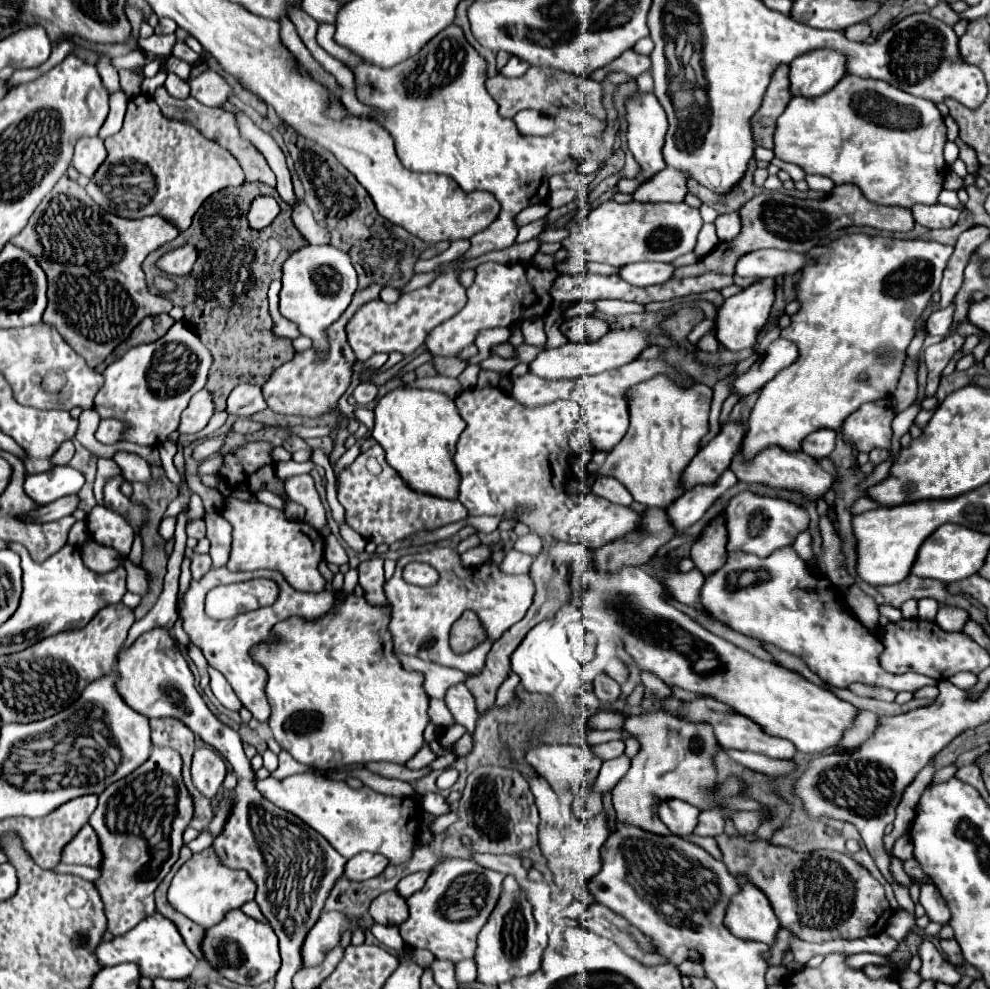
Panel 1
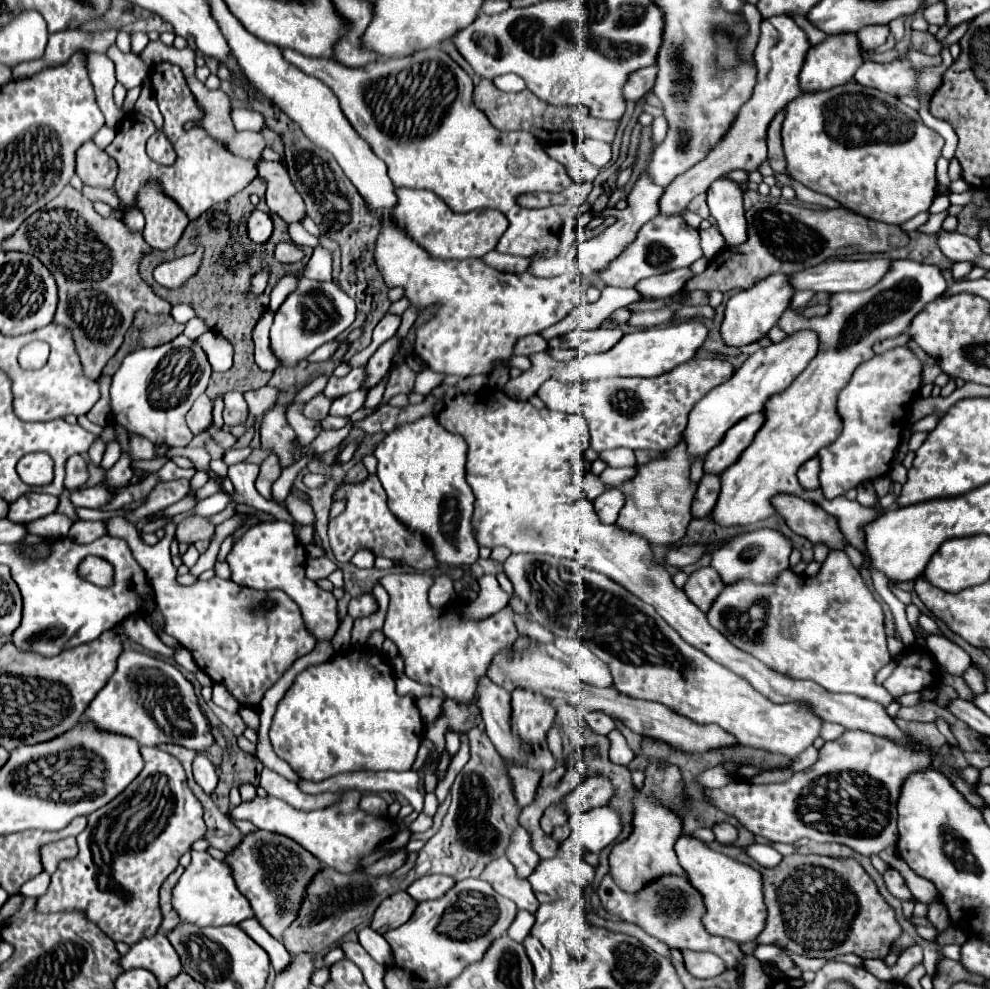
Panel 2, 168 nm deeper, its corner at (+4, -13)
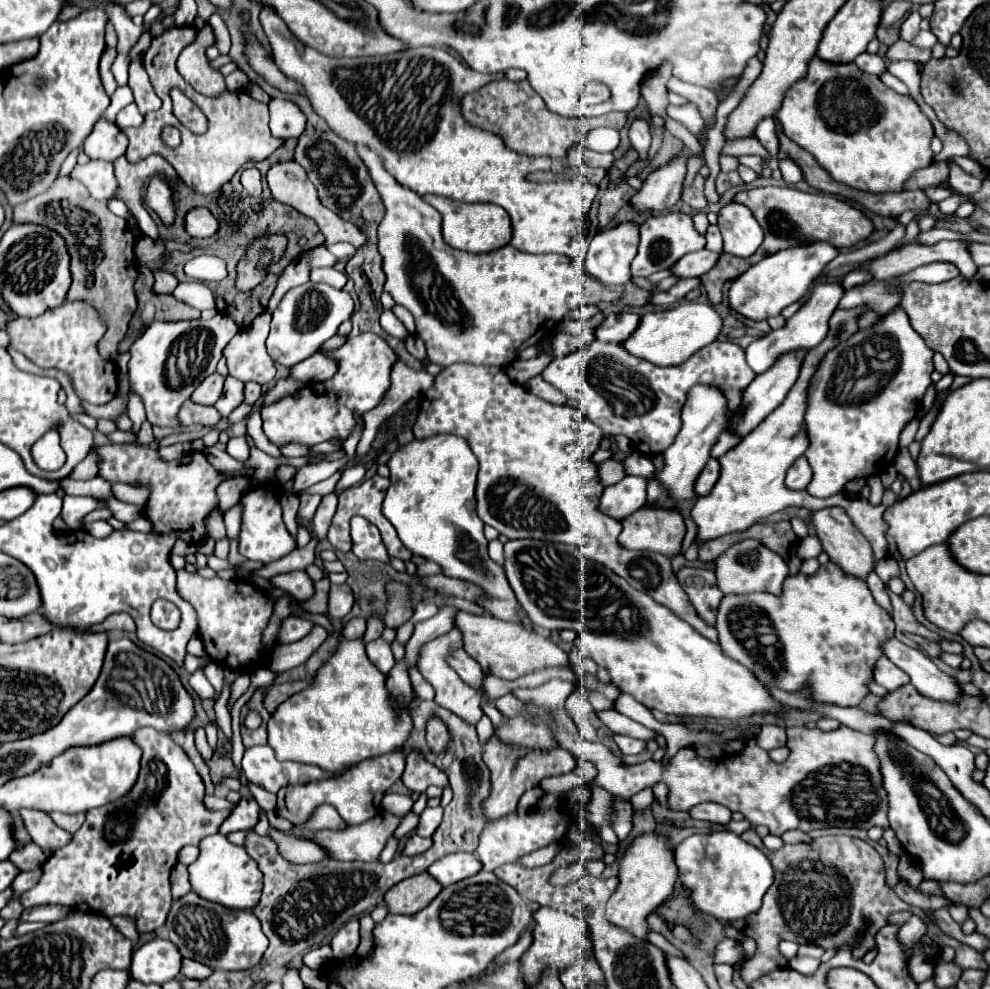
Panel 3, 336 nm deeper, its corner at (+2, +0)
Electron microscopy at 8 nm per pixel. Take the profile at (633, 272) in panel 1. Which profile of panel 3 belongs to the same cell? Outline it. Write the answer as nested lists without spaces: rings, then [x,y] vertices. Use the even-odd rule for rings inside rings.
[[[708,249],[688,253],[670,267],[670,273],[678,279],[682,279],[682,277],[700,277],[702,273],[712,269],[712,265],[718,261],[718,257],[720,257],[720,253],[712,253]]]

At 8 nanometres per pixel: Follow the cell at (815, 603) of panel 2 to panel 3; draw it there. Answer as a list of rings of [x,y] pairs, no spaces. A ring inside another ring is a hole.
[[[832,561],[820,565],[814,575],[804,575],[800,571],[796,575],[788,575],[780,595],[724,595],[718,607],[716,629],[724,653],[752,669],[752,673],[756,673],[764,685],[776,685],[792,691],[808,683],[814,689],[816,701],[848,707],[858,705],[866,695],[870,695],[868,683],[874,679],[876,661],[884,655],[882,645],[894,637],[894,621],[890,613],[880,609],[880,605],[874,601],[866,581],[844,573],[840,565]]]

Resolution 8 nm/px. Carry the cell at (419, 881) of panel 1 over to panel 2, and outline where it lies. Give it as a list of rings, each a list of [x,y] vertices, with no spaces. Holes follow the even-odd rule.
[[[422,876],[418,878],[412,886],[408,886],[408,894],[418,900],[434,900],[434,898],[442,898],[442,894],[446,894],[446,890],[450,890],[450,886],[454,886],[454,878],[448,876]]]

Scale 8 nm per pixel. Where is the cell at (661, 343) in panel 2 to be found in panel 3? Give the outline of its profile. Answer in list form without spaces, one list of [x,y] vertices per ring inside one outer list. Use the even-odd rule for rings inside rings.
[[[690,301],[690,303],[682,303],[668,311],[654,311],[654,313],[642,315],[636,331],[620,345],[630,355],[650,361],[654,365],[664,365],[664,367],[678,365],[678,363],[686,361],[692,353],[702,349],[704,345],[712,343],[718,337],[720,327],[722,327],[722,319],[710,305]]]

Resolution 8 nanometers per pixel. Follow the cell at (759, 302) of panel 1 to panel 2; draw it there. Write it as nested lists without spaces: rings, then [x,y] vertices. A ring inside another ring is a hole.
[[[770,274],[756,282],[748,290],[740,290],[726,302],[724,310],[724,322],[722,322],[722,338],[728,346],[746,346],[770,332],[772,326],[780,320],[784,310],[790,306],[790,300],[794,296],[794,286],[790,286],[788,274]]]

